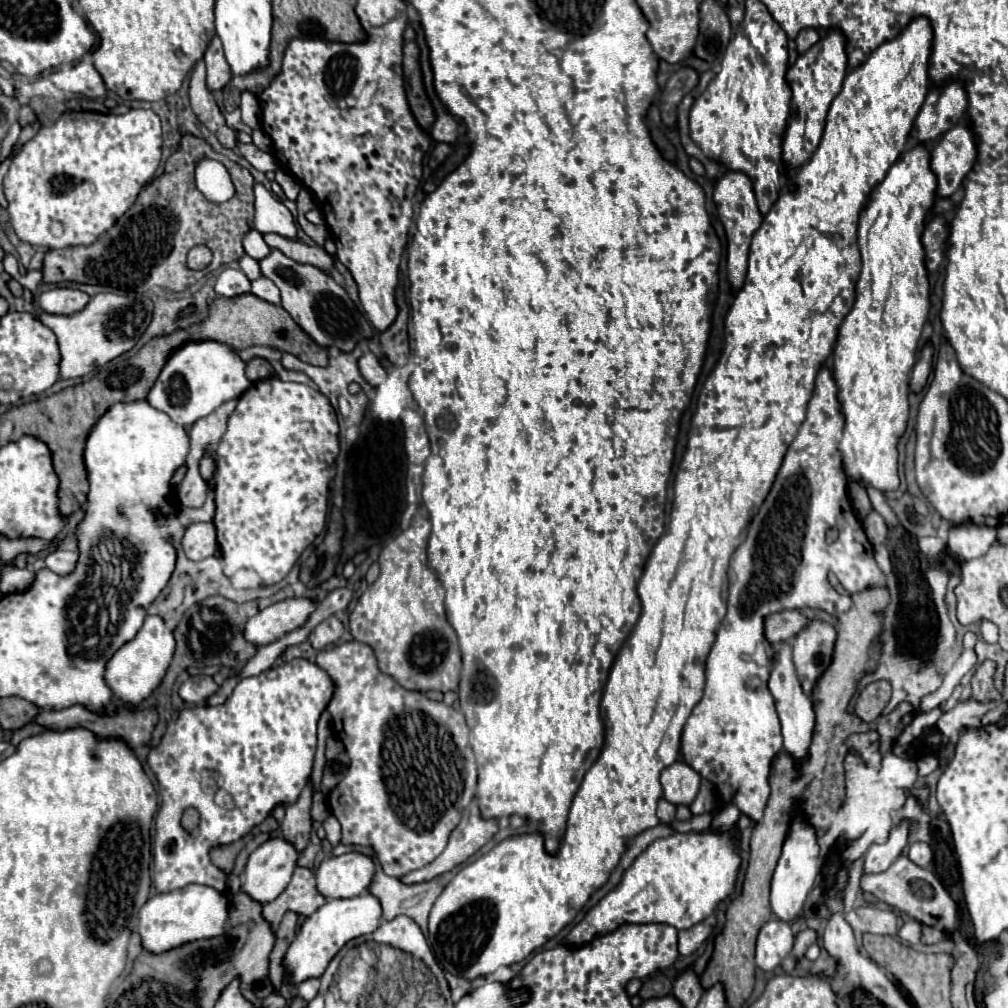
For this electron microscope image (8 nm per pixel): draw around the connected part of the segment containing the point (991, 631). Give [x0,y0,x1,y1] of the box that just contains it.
[980,620,998,644]

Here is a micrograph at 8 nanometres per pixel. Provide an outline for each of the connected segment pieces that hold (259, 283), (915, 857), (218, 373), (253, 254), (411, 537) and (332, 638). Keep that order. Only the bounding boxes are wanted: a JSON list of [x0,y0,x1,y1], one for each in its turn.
[[252,276,280,306],[908,842,932,866],[148,340,250,426],[244,230,270,262],[350,516,462,694],[310,616,344,650]]

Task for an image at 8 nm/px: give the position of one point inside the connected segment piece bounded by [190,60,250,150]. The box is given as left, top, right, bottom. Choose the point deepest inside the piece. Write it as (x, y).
(203, 105)

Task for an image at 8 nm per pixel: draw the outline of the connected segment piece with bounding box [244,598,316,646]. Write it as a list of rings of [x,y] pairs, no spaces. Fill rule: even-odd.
[[[288,598],[276,602],[246,622],[244,638],[254,646],[266,646],[308,620],[316,604],[308,598]]]

